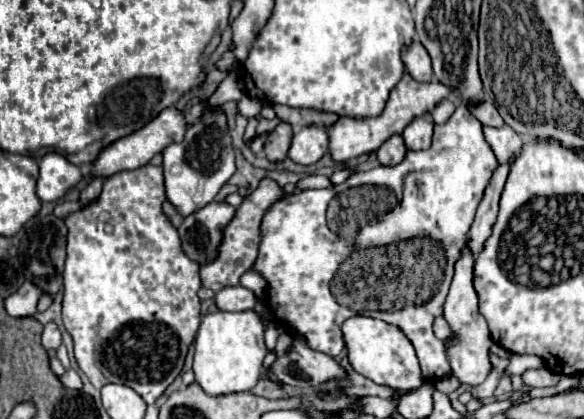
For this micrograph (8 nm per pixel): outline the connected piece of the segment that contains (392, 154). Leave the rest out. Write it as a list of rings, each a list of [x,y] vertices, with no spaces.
[[[392,136],[388,138],[376,152],[378,156],[378,162],[382,166],[396,166],[404,160],[404,154],[406,154],[406,146],[404,146],[404,140],[402,136]]]

